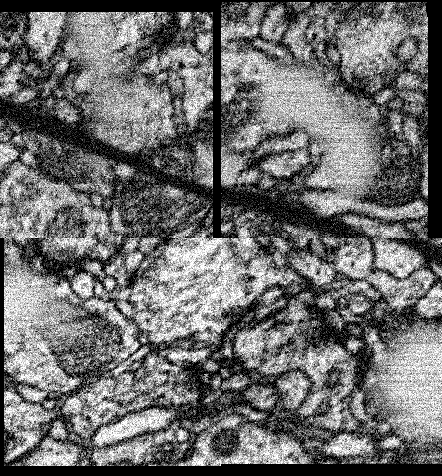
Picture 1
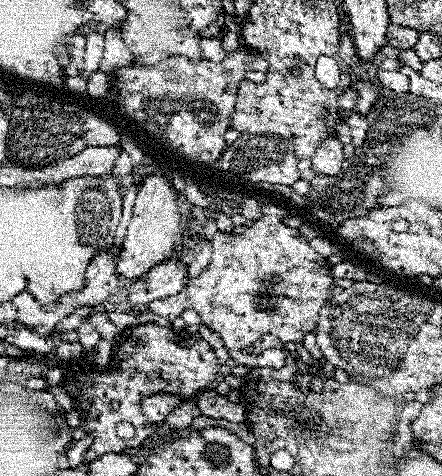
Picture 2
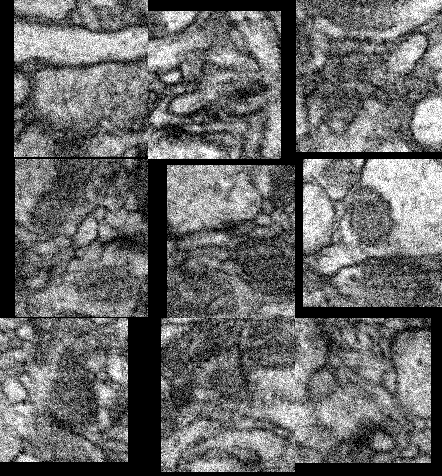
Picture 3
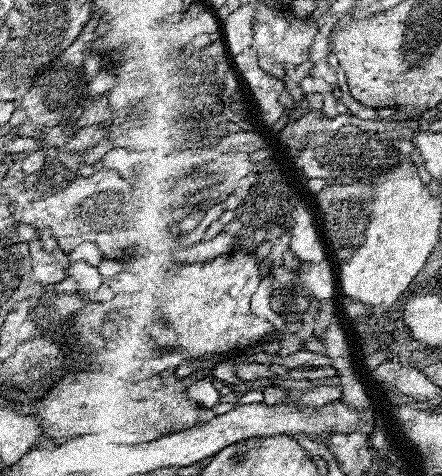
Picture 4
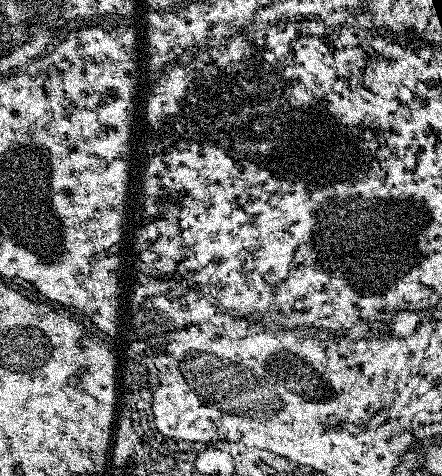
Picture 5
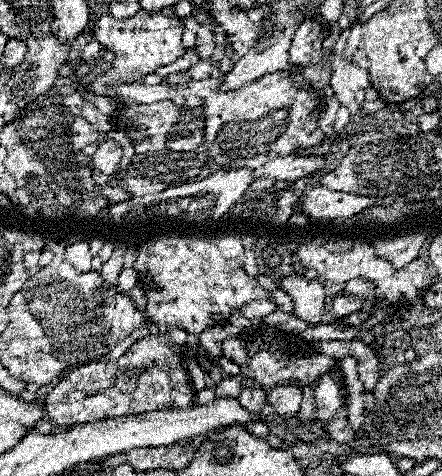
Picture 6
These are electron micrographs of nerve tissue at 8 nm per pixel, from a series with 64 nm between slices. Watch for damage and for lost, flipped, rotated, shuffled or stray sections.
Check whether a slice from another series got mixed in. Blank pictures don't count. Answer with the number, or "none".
5

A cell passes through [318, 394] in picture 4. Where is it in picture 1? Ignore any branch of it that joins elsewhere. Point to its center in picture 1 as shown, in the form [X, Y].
[293, 388]

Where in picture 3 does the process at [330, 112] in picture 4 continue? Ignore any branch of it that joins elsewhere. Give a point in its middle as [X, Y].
[369, 370]

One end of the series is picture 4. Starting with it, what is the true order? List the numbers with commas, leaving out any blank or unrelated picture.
4, 3, 6, 1, 2

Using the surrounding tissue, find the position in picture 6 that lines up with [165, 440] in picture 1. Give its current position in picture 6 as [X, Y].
[167, 455]

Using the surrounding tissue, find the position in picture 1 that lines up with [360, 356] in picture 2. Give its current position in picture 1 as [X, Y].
[98, 360]

